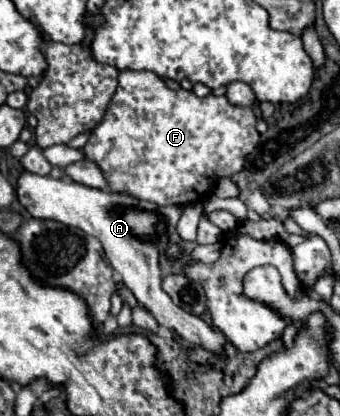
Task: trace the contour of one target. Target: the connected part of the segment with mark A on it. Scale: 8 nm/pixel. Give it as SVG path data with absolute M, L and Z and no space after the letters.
M23 170L17 178L17 198L25 206L25 210L37 220L55 220L99 238L103 244L103 252L113 270L121 276L121 282L131 288L133 296L147 312L153 314L159 326L175 330L175 334L189 344L203 346L213 354L223 354L223 334L213 326L205 324L199 316L193 316L175 306L161 288L159 256L161 250L167 248L167 244L171 242L179 216L183 214L179 206L157 206L127 194L113 194L99 188L83 186L73 180L55 180L51 176L39 176L27 170Z

